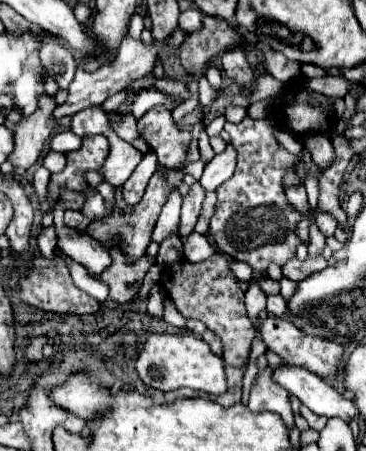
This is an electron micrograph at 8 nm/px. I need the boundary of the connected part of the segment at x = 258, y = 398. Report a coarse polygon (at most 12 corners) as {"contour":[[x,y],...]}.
{"contour":[[259,371],[249,405],[253,413],[273,411],[287,429],[295,427],[289,393]]}

